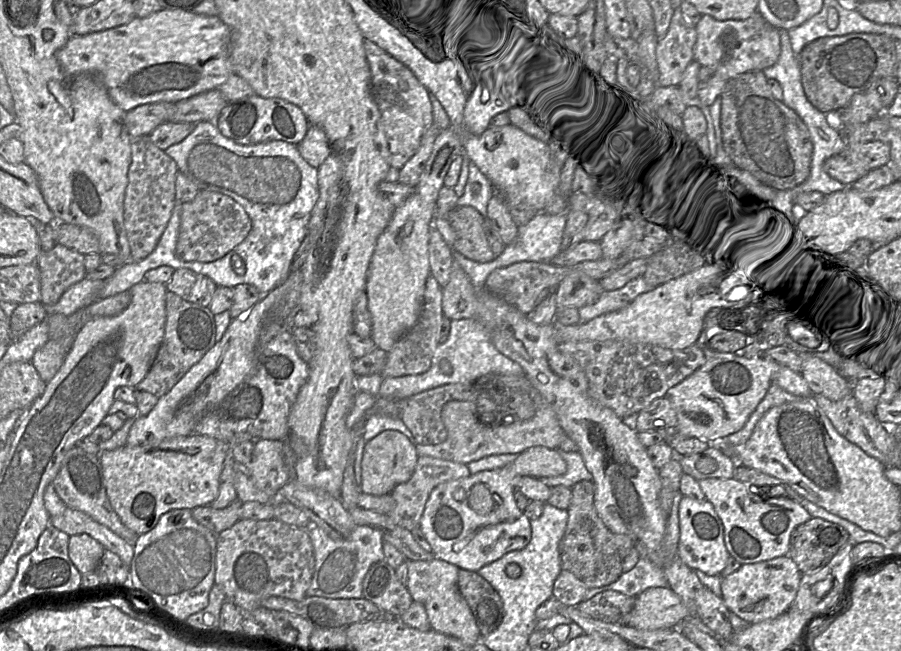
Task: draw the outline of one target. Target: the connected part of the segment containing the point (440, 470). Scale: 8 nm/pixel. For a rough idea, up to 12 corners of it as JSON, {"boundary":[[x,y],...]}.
{"boundary":[[418,457],[391,492],[387,515],[412,531],[435,487],[468,476],[465,464]]}

